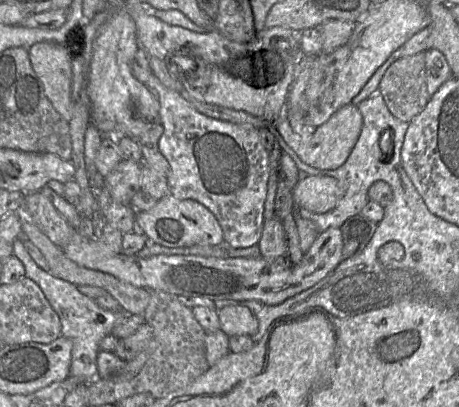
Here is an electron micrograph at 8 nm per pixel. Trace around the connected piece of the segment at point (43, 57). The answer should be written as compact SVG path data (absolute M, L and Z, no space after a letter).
M39 42L29 48L31 65L42 83L45 95L55 110L69 122L73 112L71 100L72 51L54 42Z

